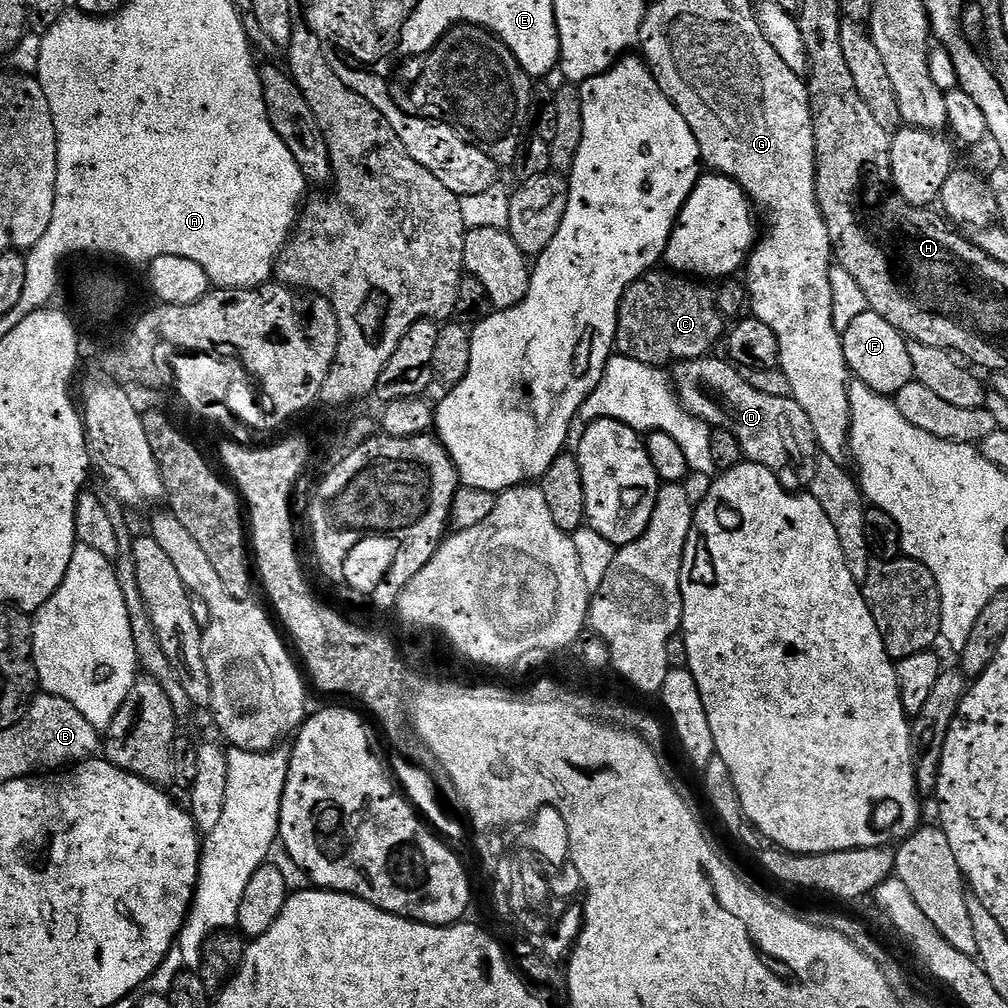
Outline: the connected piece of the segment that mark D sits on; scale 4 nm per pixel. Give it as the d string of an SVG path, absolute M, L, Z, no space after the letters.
M712 359L684 360L675 365L674 387L684 409L692 416L705 420L713 429L734 434L745 457L753 464L779 469L780 448L785 448L792 452L792 464L800 468L804 478L815 474L818 449L806 410L802 410L791 396L772 397L756 390L740 376L740 369L727 359Z

